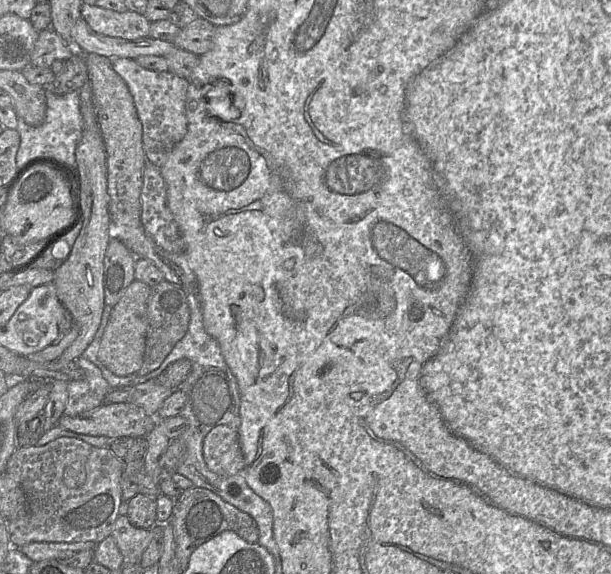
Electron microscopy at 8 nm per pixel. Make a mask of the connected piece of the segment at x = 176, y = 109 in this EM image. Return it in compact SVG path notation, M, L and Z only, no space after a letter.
M110 58L112 67L125 81L142 124L142 142L146 159L157 168L167 161L177 143L187 134L186 96L189 80L171 73L141 67L134 59Z

